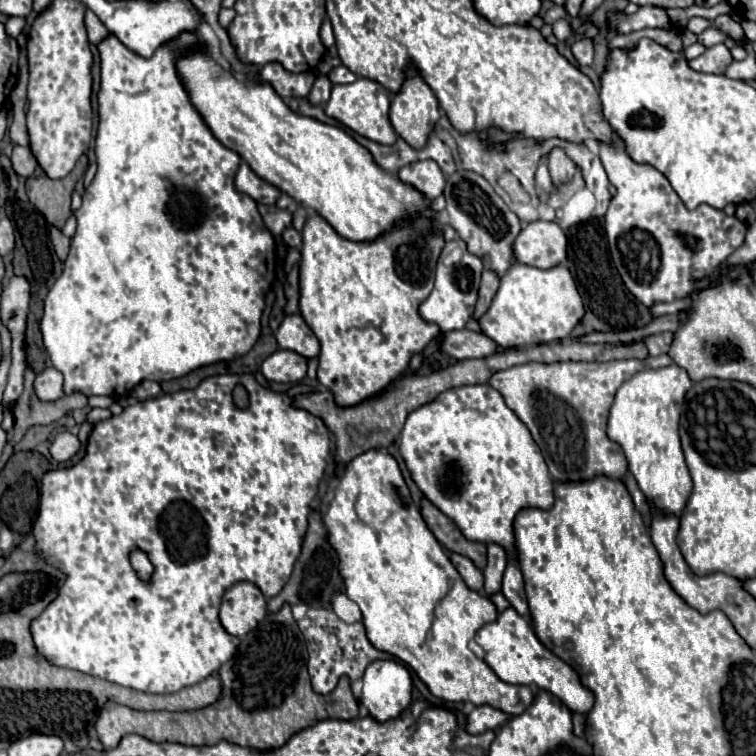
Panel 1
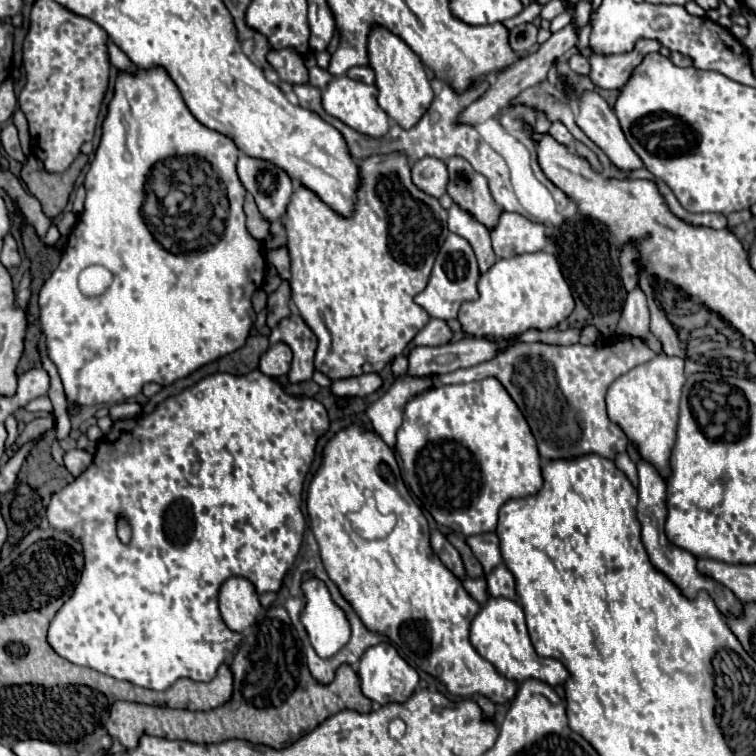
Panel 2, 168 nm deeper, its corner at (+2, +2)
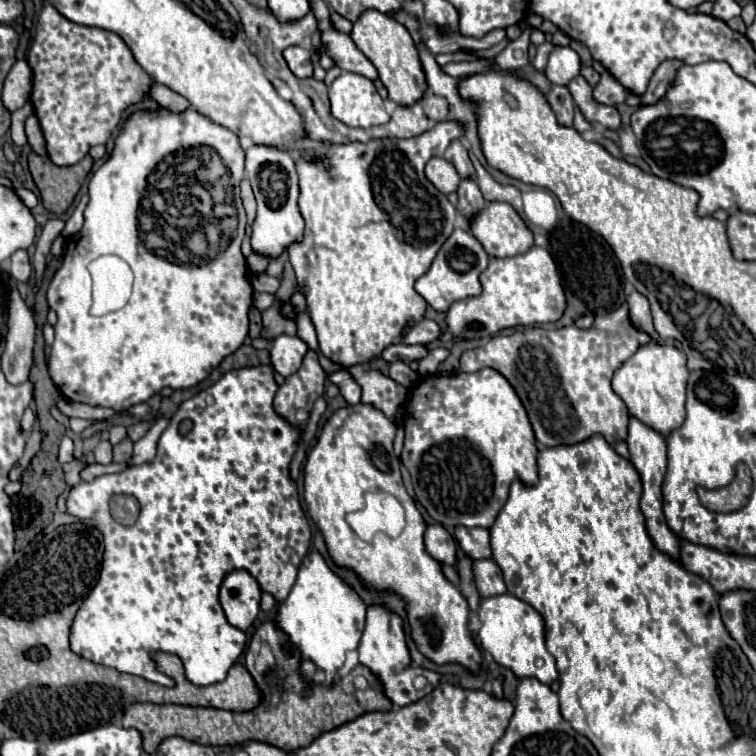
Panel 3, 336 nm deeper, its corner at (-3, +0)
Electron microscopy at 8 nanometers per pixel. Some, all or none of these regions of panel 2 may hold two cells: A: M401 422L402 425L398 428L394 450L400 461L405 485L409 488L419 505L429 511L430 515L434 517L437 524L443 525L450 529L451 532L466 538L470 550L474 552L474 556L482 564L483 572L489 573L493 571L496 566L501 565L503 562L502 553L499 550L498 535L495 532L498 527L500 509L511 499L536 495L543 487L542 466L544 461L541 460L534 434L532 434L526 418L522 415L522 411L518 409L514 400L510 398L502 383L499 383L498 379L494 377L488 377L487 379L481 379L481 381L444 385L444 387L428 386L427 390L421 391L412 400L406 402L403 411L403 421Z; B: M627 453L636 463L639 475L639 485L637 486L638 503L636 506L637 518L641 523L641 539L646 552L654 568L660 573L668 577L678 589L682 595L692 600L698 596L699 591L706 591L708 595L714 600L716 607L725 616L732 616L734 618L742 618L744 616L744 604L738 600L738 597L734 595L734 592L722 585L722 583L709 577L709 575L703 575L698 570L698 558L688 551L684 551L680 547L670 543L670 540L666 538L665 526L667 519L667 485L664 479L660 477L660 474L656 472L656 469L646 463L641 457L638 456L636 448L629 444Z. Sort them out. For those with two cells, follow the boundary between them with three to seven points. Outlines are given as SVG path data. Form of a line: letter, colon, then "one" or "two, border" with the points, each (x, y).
A: two, border (494, 532), (472, 534), (466, 538)
B: one

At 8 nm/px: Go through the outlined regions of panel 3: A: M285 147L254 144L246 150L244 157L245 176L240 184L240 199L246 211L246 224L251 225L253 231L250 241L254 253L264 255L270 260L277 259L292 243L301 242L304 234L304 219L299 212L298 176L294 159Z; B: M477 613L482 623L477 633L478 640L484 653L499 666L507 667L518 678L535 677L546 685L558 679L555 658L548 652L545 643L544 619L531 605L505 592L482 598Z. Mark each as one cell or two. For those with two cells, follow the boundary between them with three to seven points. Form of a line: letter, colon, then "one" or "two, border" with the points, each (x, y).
A: two, border (245, 174), (255, 200), (255, 215), (251, 223), (252, 225)
B: one

